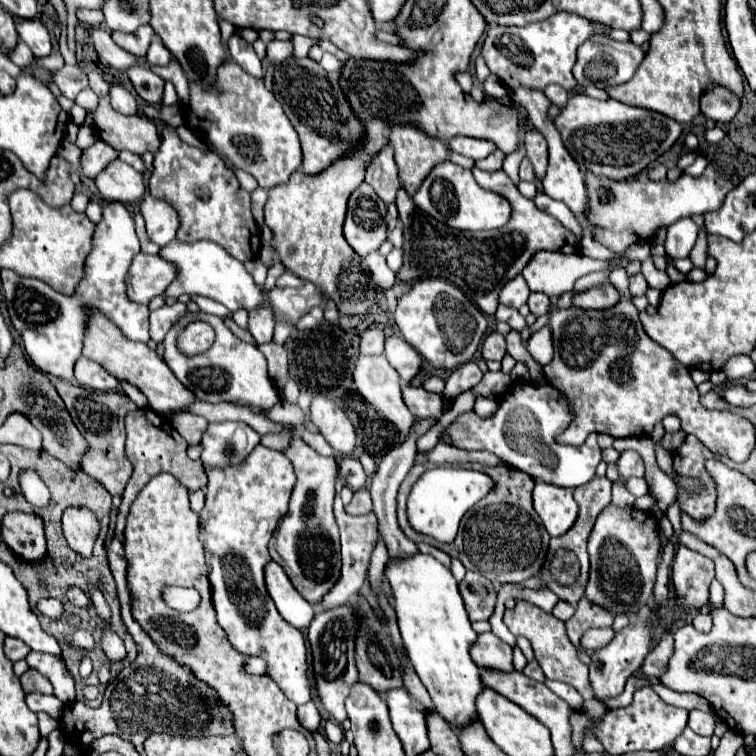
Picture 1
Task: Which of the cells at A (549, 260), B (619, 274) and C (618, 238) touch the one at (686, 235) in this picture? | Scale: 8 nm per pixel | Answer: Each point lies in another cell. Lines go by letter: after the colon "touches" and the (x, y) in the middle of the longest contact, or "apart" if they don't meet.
A: apart
B: apart
C: touches (678, 220)

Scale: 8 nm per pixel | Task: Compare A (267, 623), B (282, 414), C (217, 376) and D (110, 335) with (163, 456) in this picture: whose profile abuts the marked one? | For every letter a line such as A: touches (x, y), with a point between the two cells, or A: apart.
A: touches (206, 476)
B: apart
C: apart
D: touches (157, 413)

